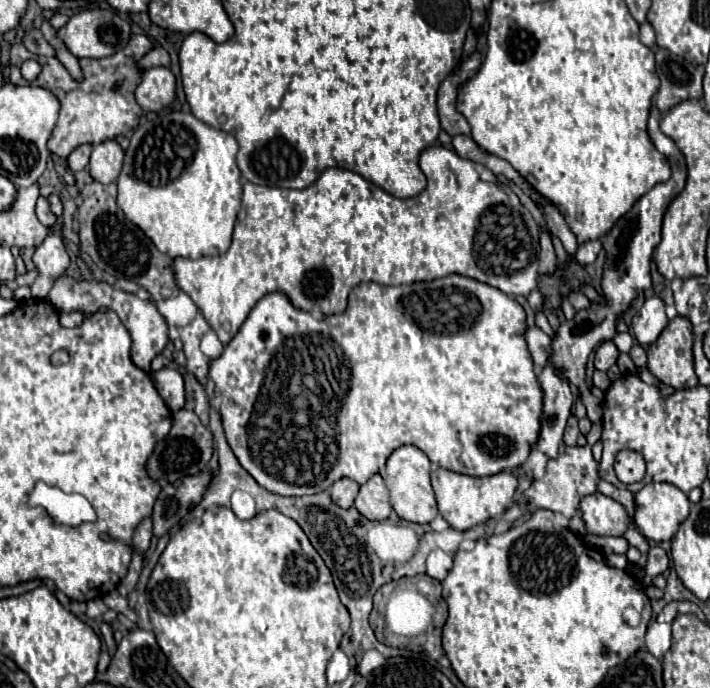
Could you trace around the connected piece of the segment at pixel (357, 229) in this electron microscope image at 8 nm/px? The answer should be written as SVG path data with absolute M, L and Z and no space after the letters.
M442 145L424 149L420 169L428 179L428 187L418 197L400 201L358 173L340 167L326 169L316 183L300 191L284 189L282 193L278 187L244 183L242 209L228 251L218 257L202 259L176 257L172 263L176 283L194 299L222 345L238 333L250 309L264 295L274 291L284 293L292 305L302 311L312 311L318 305L324 315L342 313L348 293L362 281L410 285L452 273L492 285L506 295L528 297L538 287L540 227L522 207L516 193L500 183L484 165L464 159Z

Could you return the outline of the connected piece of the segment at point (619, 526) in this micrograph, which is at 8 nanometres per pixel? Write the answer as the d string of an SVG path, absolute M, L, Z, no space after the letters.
M602 493L584 497L580 509L587 533L590 534L619 537L624 535L631 524L634 525L633 518L626 513L626 509Z

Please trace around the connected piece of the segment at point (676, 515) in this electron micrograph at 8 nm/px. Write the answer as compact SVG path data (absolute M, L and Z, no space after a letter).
M648 483L634 497L636 527L654 543L670 541L690 513L690 499L670 483Z

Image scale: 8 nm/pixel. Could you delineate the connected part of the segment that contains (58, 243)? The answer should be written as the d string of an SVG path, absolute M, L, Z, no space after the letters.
M50 233L34 251L32 257L36 269L38 269L38 277L36 281L30 285L32 289L32 297L34 299L44 299L48 295L48 291L52 289L52 281L56 277L60 277L70 263L70 257L66 253L64 241L60 235Z

